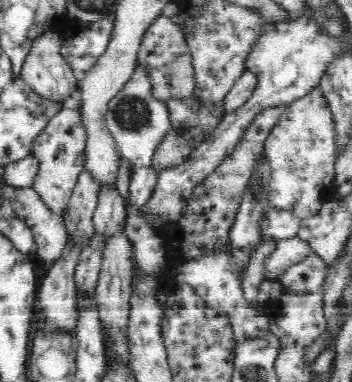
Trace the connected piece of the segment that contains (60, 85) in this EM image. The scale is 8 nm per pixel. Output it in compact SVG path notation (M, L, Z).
M54 33L36 38L20 76L36 94L60 103L76 92L79 81L79 75L60 55L62 42Z

